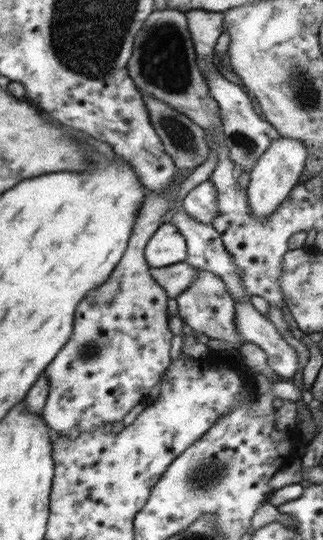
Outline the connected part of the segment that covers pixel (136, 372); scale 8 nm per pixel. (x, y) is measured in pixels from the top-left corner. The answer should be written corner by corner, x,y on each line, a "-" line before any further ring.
177,171
168,194
146,192
121,260
108,279
82,299
74,315
72,336
46,367
49,394
41,415
60,435
66,435
74,427
93,431
106,422
121,421
150,393
170,365
172,331
168,331
166,319
168,297
150,274
145,249
148,239
164,224
164,215
176,201
186,177
186,173

